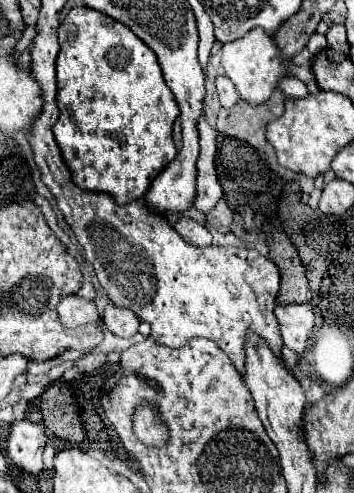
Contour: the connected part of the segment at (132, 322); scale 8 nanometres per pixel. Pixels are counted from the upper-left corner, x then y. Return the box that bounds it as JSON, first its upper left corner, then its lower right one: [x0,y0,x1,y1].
[102,304,140,336]

